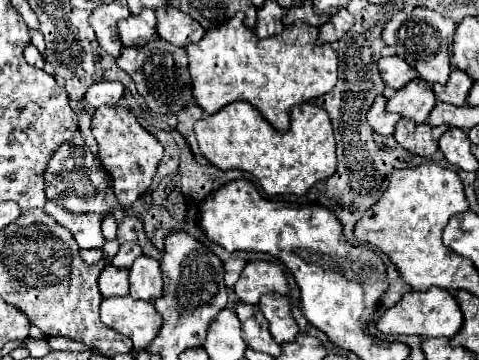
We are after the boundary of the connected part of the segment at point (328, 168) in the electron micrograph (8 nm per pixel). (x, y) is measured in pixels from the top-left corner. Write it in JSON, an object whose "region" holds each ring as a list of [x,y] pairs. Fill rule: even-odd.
{"region":[[[235,101],[221,111],[195,123],[195,135],[201,153],[219,169],[243,169],[261,181],[269,195],[293,193],[305,195],[317,181],[335,173],[335,139],[329,115],[317,105],[293,107],[291,127],[281,133],[273,129],[251,103]]]}

